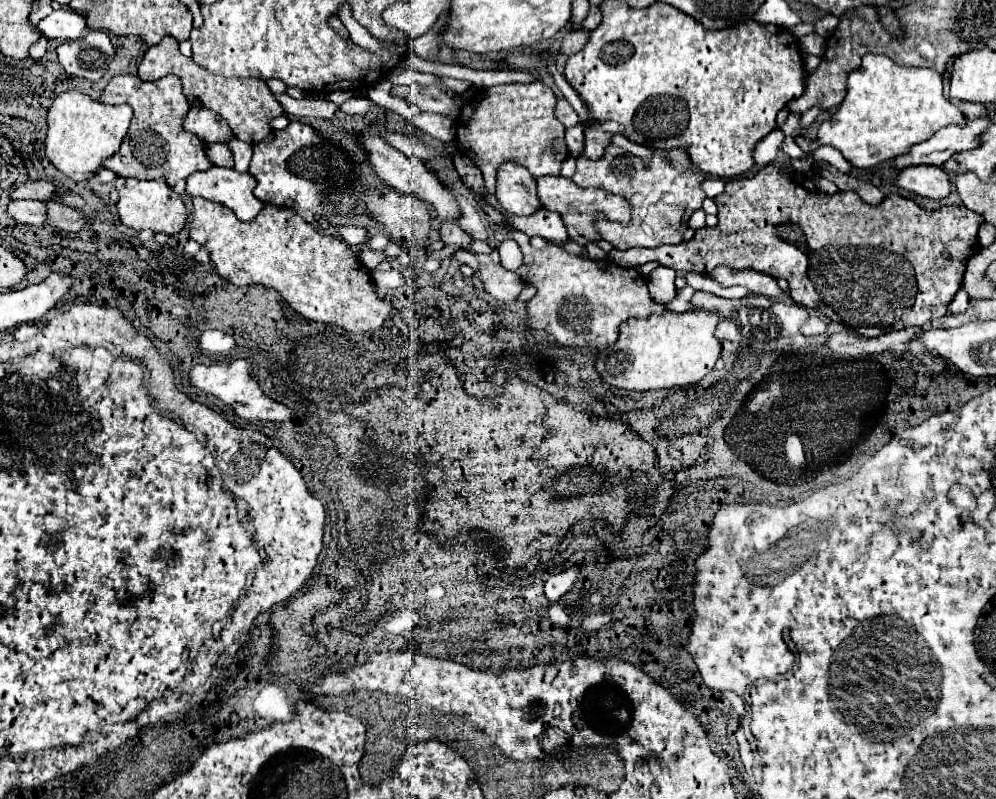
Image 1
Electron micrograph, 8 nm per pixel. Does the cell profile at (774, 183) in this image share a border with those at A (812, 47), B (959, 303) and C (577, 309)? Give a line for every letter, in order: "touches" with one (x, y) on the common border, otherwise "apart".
A: apart
B: touches (951, 300)
C: touches (619, 264)

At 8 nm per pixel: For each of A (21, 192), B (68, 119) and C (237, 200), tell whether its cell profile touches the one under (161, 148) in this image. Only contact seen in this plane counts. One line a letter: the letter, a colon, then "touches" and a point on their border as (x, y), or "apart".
A: apart
B: touches (128, 127)
C: touches (195, 172)

